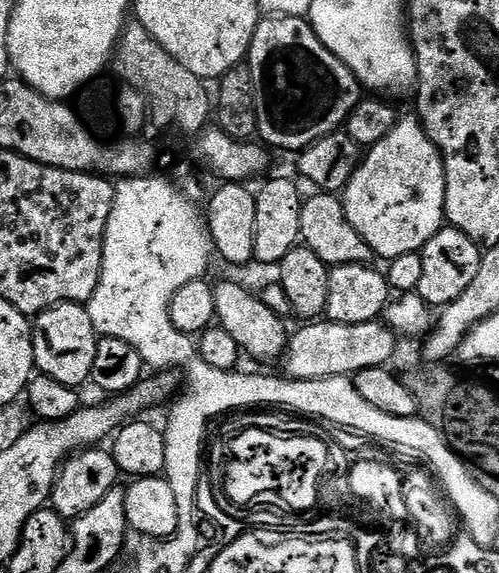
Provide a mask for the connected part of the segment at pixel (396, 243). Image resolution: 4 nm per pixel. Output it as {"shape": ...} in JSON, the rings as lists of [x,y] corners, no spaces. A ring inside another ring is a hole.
{"shape":[[[414,116],[399,117],[396,125],[363,153],[362,161],[340,197],[352,228],[368,240],[379,259],[389,260],[408,256],[408,252],[421,252],[446,222],[446,164],[438,146],[426,135],[421,121]]]}

